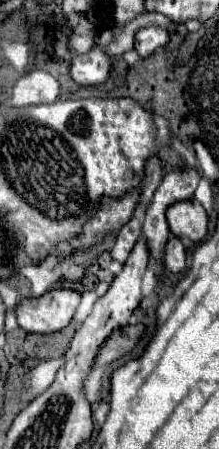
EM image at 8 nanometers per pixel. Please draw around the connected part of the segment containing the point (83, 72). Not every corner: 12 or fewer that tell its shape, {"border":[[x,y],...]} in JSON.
{"border":[[100,48],[72,58],[70,74],[80,86],[102,84],[112,58]]}

